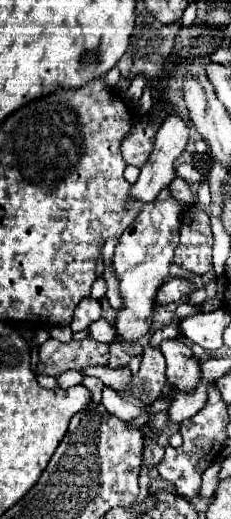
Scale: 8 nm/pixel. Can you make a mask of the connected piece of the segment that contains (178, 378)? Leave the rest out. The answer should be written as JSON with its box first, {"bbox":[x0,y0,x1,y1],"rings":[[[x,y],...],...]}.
{"bbox":[159,338,200,391],"rings":[[[177,338],[162,341],[159,349],[166,357],[168,383],[180,391],[192,391],[200,381],[200,365],[192,349]]]}

